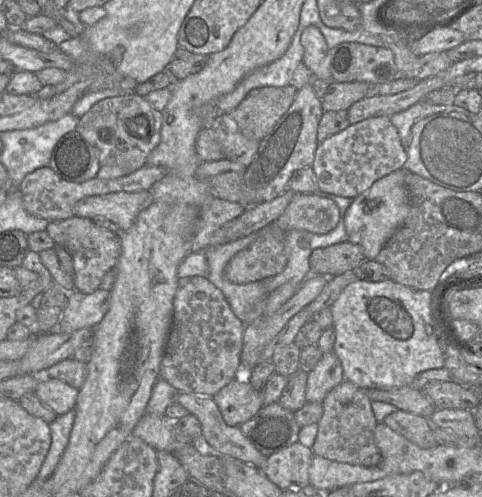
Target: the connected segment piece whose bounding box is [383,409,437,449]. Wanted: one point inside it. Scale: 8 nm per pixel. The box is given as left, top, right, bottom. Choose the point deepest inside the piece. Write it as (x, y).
(415, 428)

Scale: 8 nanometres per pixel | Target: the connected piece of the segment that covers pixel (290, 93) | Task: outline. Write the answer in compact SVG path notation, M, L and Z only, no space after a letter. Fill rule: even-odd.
M290 85L256 88L246 95L237 108L226 114L229 114L236 121L244 136L261 141L288 111L297 95L297 91L296 88Z

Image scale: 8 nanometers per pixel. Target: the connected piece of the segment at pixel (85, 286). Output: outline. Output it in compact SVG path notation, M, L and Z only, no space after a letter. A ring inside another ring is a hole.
M73 216L65 220L50 221L46 231L56 244L71 254L74 289L79 292L90 294L99 289L105 274L117 265L121 252L121 234L97 226L90 218Z

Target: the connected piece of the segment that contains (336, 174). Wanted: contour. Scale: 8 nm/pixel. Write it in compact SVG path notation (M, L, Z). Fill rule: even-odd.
M379 116L352 124L318 144L312 167L317 190L354 199L367 191L377 180L403 169L407 159L408 155L398 130L390 117Z

